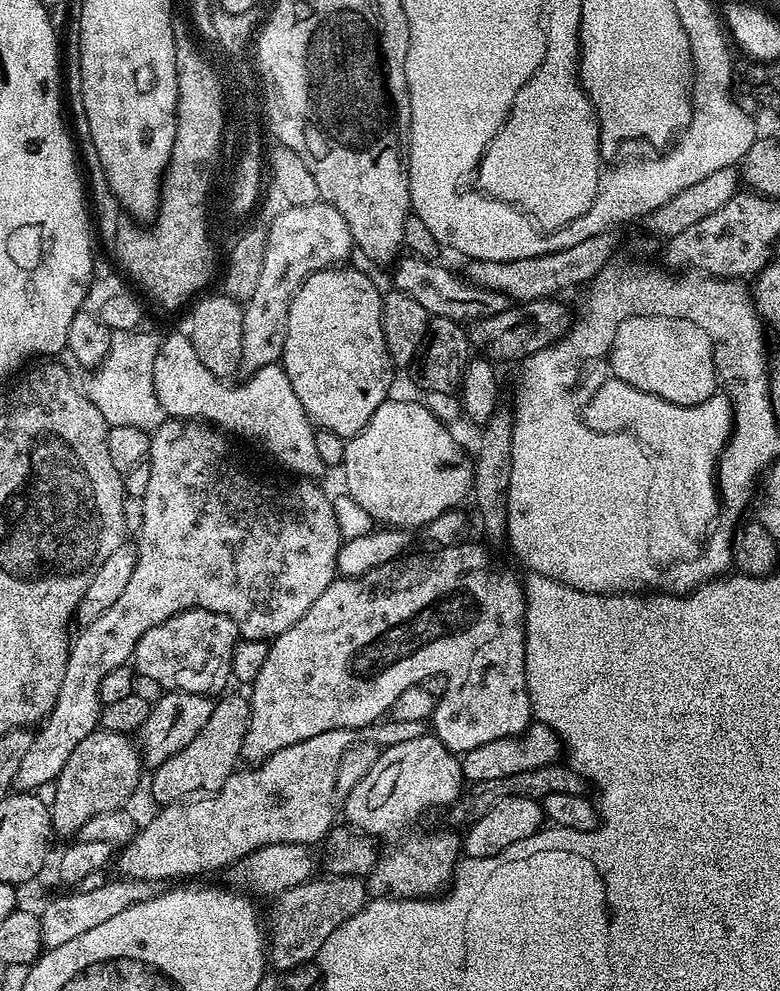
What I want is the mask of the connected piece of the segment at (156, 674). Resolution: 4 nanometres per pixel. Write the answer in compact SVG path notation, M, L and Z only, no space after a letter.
M191 608L146 630L146 634L138 638L132 660L137 673L154 678L164 690L220 694L227 689L224 687L228 680L233 679L232 656L238 650L236 640L238 633L228 615Z

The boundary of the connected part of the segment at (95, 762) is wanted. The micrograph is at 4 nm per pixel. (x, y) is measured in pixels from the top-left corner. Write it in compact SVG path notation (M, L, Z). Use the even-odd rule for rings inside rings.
M103 730L86 734L86 738L82 738L82 742L78 742L77 748L71 752L66 766L62 766L51 789L53 833L57 837L68 836L71 832L73 835L79 833L80 828L90 822L90 818L121 811L140 784L140 768L142 769L140 749L131 735Z

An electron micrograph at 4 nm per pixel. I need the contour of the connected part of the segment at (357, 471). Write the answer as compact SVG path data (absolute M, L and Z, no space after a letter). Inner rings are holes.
M389 398L382 402L382 406L378 406L378 410L374 410L374 418L357 436L351 437L344 446L344 462L342 471L344 471L344 484L346 487L346 494L350 498L354 498L354 502L358 502L358 506L362 506L362 510L366 510L366 514L372 516L373 521L383 522L388 526L399 526L404 530L413 530L419 526L427 526L431 520L438 518L442 514L459 509L460 503L464 499L469 499L472 492L472 466L473 461L464 457L464 452L460 449L458 441L452 437L453 429L449 425L444 424L431 413L424 402L415 404L412 400L395 400Z

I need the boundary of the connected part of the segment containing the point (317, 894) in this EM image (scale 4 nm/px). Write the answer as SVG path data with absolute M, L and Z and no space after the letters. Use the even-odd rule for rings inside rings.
M331 874L325 877L325 880L313 878L288 888L271 901L272 917L266 920L266 956L273 969L287 970L315 961L326 938L368 903L370 892L361 877Z

